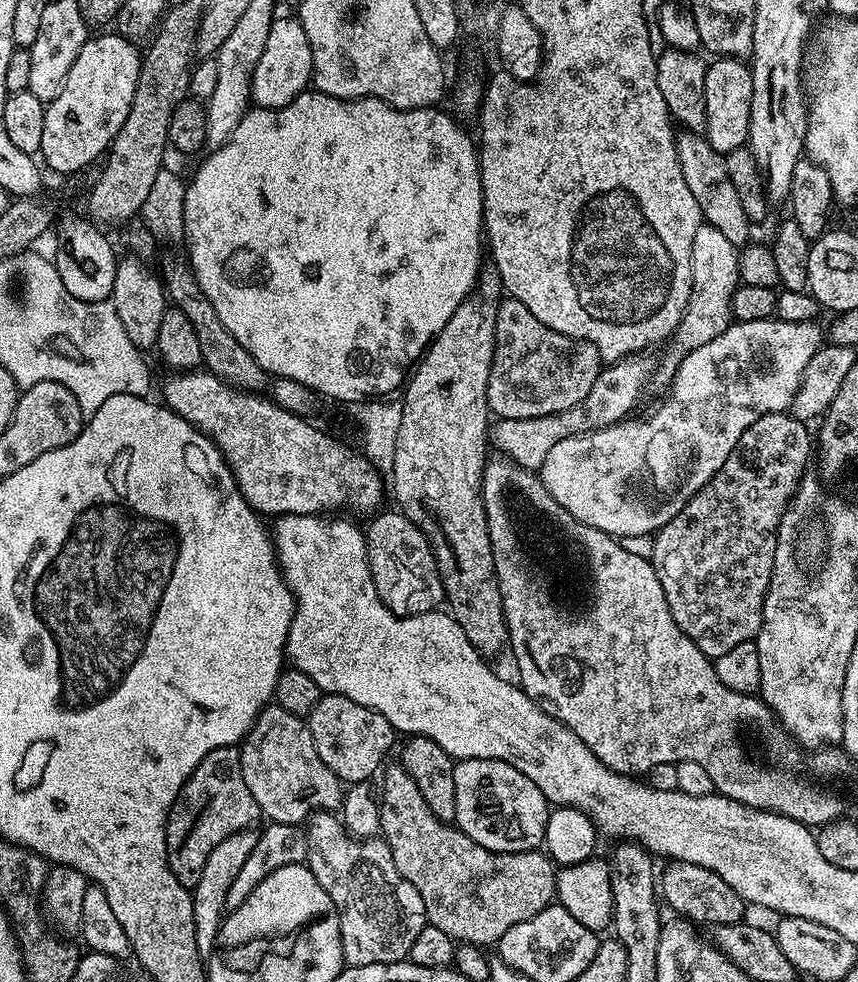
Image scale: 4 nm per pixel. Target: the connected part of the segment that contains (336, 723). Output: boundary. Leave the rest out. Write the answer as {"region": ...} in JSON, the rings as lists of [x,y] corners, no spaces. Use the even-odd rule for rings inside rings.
{"region":[[[321,695],[318,706],[314,706],[312,713],[306,717],[306,723],[314,738],[318,758],[322,758],[322,762],[326,762],[326,766],[330,766],[338,779],[348,786],[371,781],[372,775],[376,771],[377,775],[389,759],[388,751],[398,739],[396,729],[382,718],[382,714],[366,706],[358,706],[358,702],[350,702],[350,698],[345,696]]]}

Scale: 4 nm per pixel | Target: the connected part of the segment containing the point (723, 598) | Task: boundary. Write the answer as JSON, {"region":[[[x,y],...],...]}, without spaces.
{"region":[[[771,412],[768,415],[758,417],[744,431],[742,438],[738,438],[738,446],[734,446],[730,458],[726,458],[726,462],[718,470],[716,477],[702,491],[698,492],[694,499],[678,515],[670,518],[670,522],[666,522],[666,526],[659,528],[652,536],[654,550],[652,551],[651,562],[658,574],[658,582],[662,582],[662,594],[666,594],[666,602],[670,606],[670,614],[674,618],[676,625],[696,643],[698,650],[702,650],[705,656],[709,658],[715,658],[726,654],[728,650],[734,650],[734,646],[738,646],[738,642],[755,640],[756,635],[760,632],[762,614],[764,613],[764,599],[768,593],[770,574],[774,566],[776,528],[780,524],[781,518],[784,517],[784,511],[791,504],[792,497],[796,495],[796,488],[806,475],[804,467],[808,464],[808,455],[811,452],[813,455],[814,452],[814,440],[813,437],[812,440],[808,437],[808,428],[809,425],[805,421],[788,412]]]}

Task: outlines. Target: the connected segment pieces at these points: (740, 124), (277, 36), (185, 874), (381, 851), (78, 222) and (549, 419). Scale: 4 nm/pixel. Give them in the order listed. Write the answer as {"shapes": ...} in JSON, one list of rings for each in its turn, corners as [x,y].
{"shapes":[[[[722,56],[713,59],[706,70],[706,122],[703,135],[714,150],[725,154],[745,147],[750,130],[750,102],[754,98],[751,67],[743,59]]],[[[299,19],[273,21],[270,38],[266,40],[266,50],[258,60],[252,75],[251,103],[258,108],[284,108],[309,91],[312,84],[314,54],[310,50],[310,38],[302,30]]],[[[239,747],[210,750],[182,786],[168,815],[166,850],[174,878],[178,878],[184,888],[192,889],[198,878],[202,878],[202,866],[206,866],[210,850],[214,850],[222,838],[255,825],[255,820],[260,819],[258,802],[254,802],[254,794],[250,794],[246,778],[242,778]]],[[[332,812],[315,813],[307,821],[308,869],[318,878],[322,890],[330,894],[337,912],[340,913],[340,937],[342,938],[342,954],[345,965],[374,966],[375,964],[398,964],[408,960],[410,946],[422,934],[428,916],[424,912],[422,894],[398,874],[398,866],[394,866],[394,858],[390,854],[390,846],[382,838],[356,839],[348,833],[344,821]]],[[[87,215],[64,216],[55,221],[56,256],[54,263],[58,270],[58,278],[62,278],[62,286],[82,302],[97,304],[100,300],[108,300],[114,290],[118,255],[112,244],[100,232],[101,229]]],[[[637,354],[635,356],[627,356],[621,360],[611,361],[607,366],[601,367],[598,378],[594,382],[594,386],[590,386],[590,391],[586,394],[586,398],[582,398],[582,402],[578,402],[578,406],[570,406],[570,410],[562,410],[558,414],[546,414],[538,418],[518,418],[517,420],[501,420],[497,419],[490,428],[490,444],[499,455],[507,456],[513,460],[518,466],[539,470],[543,468],[546,462],[546,454],[550,454],[550,449],[558,442],[562,442],[562,438],[574,438],[578,434],[586,434],[594,430],[602,430],[609,428],[622,420],[627,420],[633,415],[632,412],[636,408],[636,403],[640,400],[640,395],[644,392],[644,387],[649,387],[654,371],[654,360],[651,355]]]]}

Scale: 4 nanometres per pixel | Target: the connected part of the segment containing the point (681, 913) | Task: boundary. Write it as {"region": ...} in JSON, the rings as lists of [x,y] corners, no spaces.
{"region":[[[681,860],[671,861],[667,865],[669,868],[663,869],[658,880],[658,888],[662,893],[662,900],[665,905],[669,904],[673,908],[677,917],[692,921],[697,926],[715,926],[717,924],[738,924],[745,919],[744,908],[746,902],[718,874],[713,868],[703,868],[694,862],[682,862]]]}

